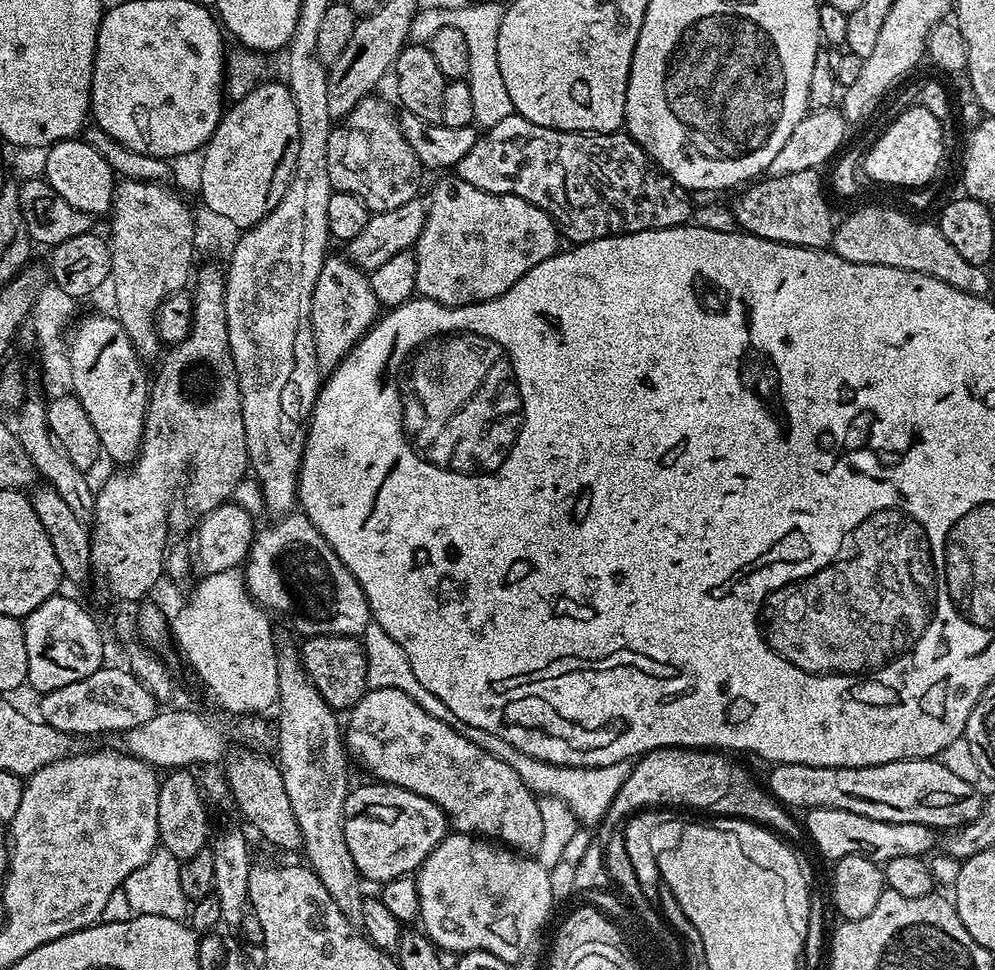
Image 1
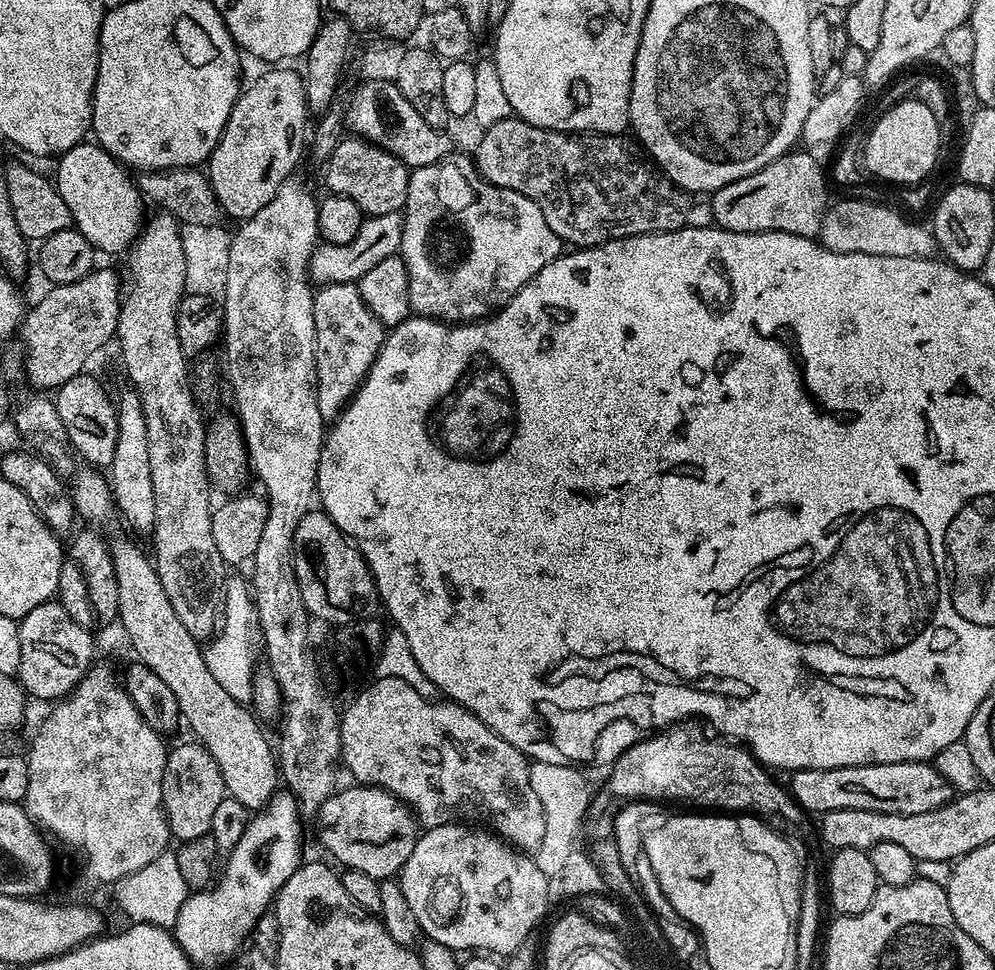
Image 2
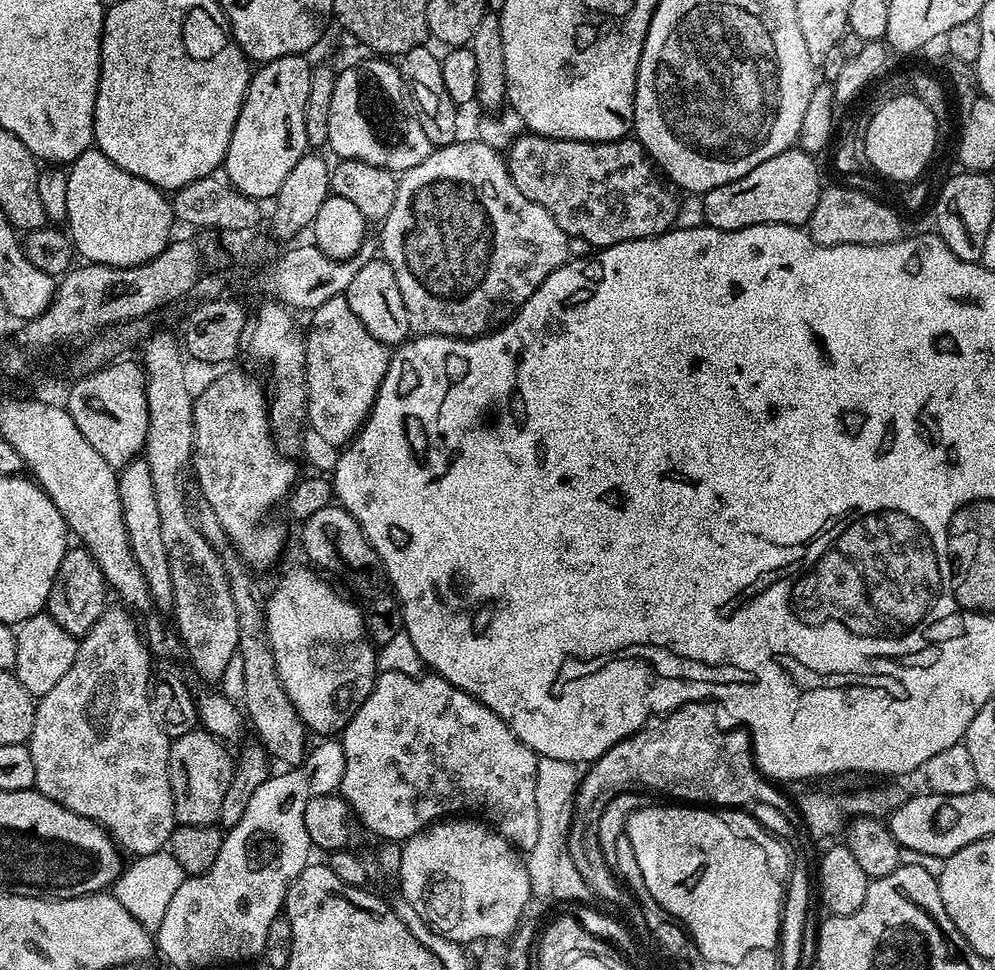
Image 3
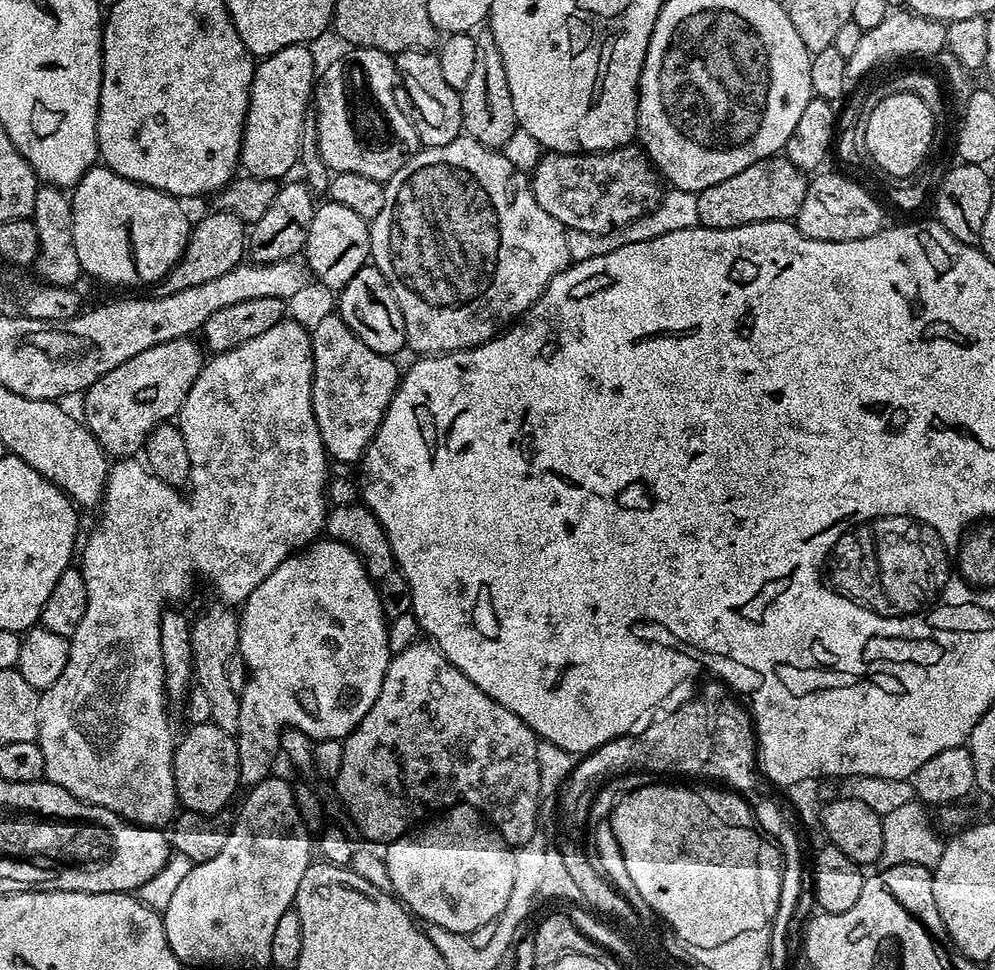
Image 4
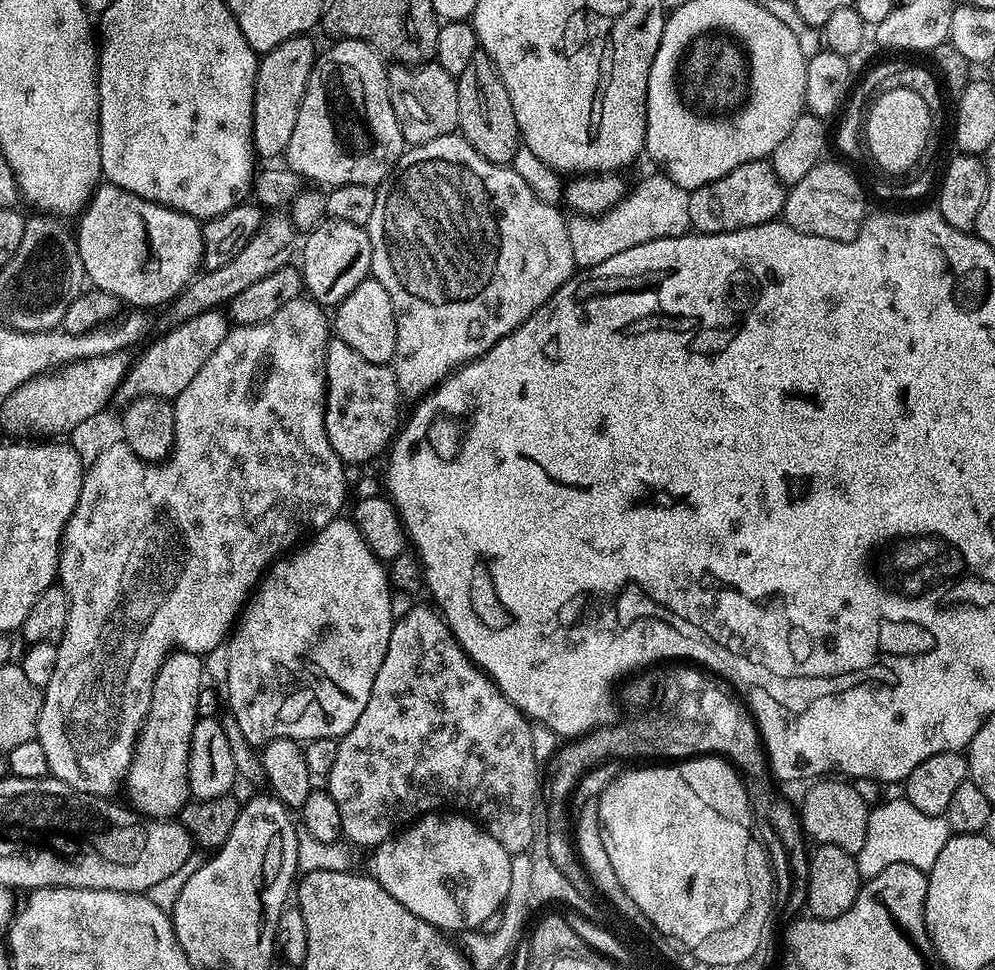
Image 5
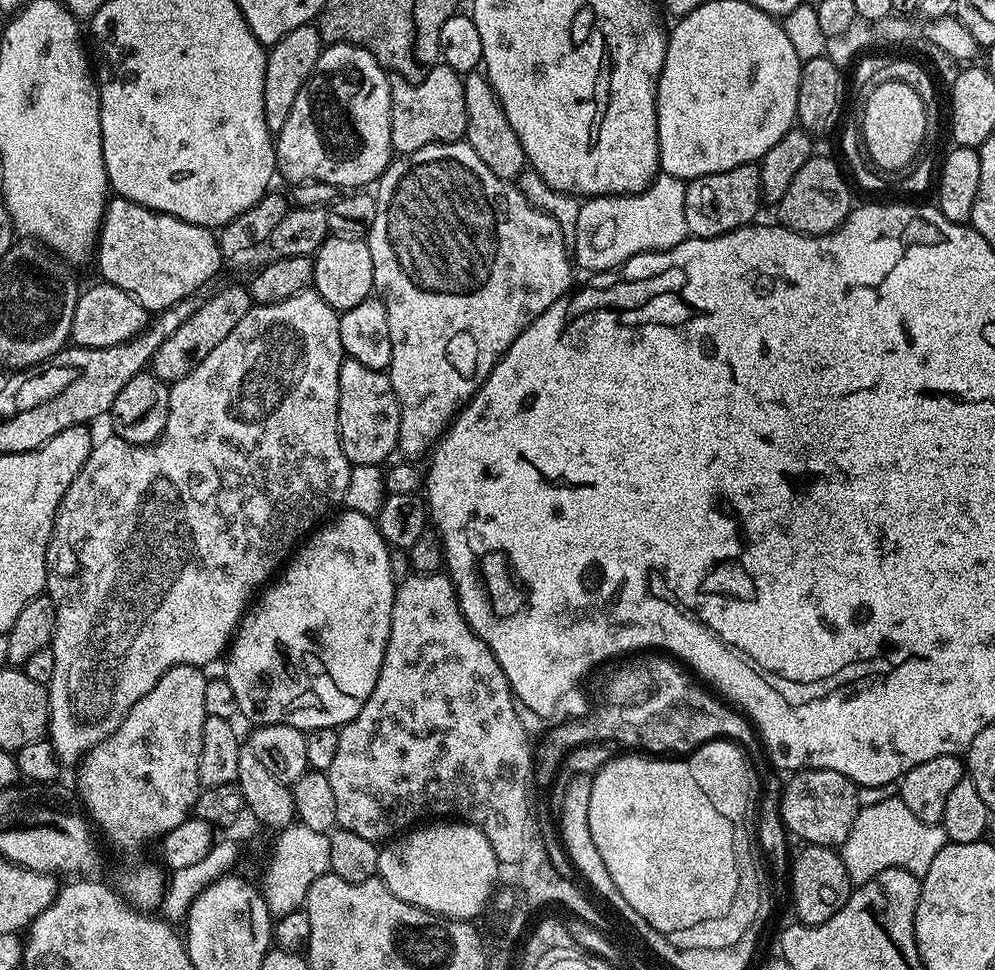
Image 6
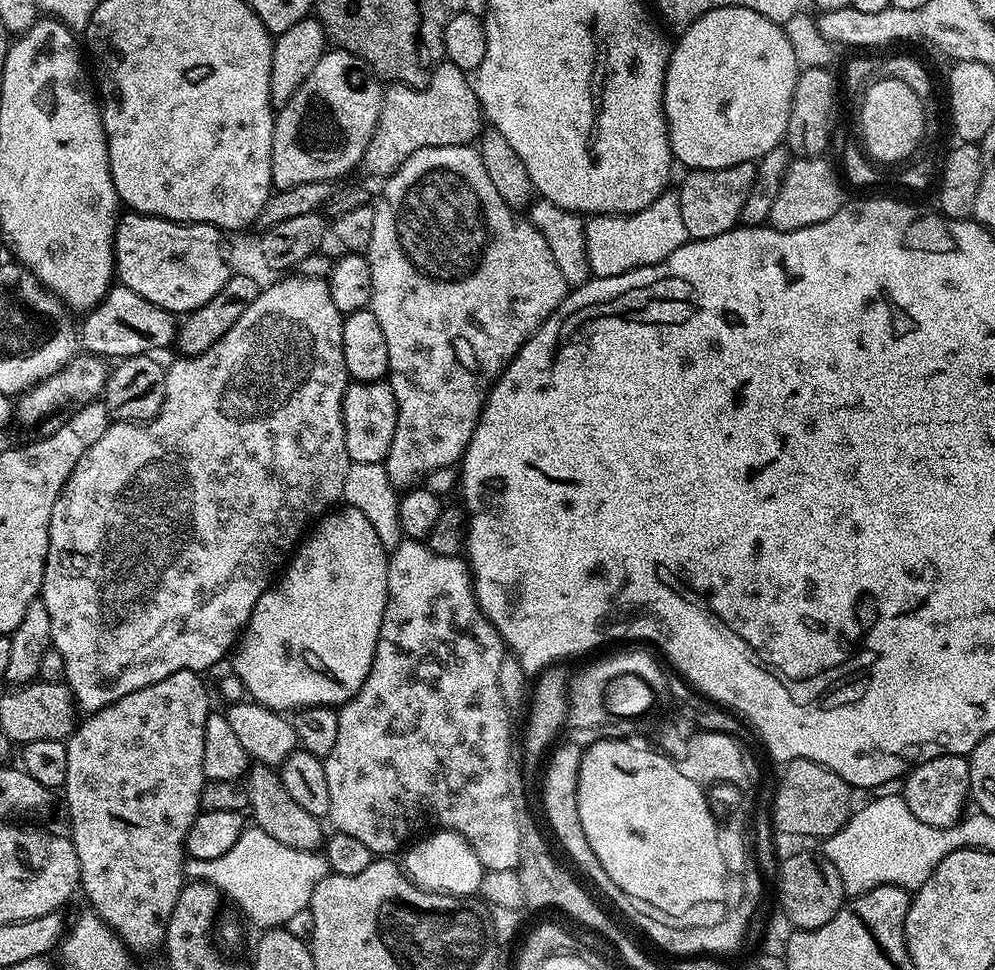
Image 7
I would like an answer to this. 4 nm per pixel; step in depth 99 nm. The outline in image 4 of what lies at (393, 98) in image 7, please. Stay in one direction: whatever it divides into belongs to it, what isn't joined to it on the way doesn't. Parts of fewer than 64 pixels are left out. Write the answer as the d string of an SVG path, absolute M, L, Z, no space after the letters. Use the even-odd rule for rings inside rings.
M406 50L395 53L396 74L402 85L402 92L408 95L412 103L416 133L421 145L425 148L446 146L446 142L454 142L462 134L462 106L457 88L449 86L446 78L442 78L442 66L438 66L436 52L429 50Z

